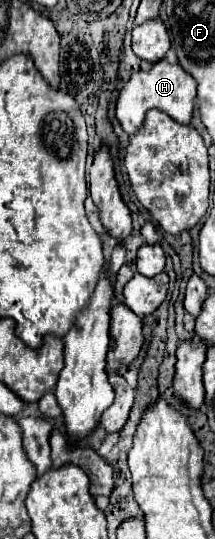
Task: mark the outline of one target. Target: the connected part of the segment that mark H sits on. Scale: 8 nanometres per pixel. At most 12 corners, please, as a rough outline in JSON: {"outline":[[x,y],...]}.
{"outline":[[166,58],[130,76],[116,118],[128,134],[146,110],[192,118],[196,80]]}

